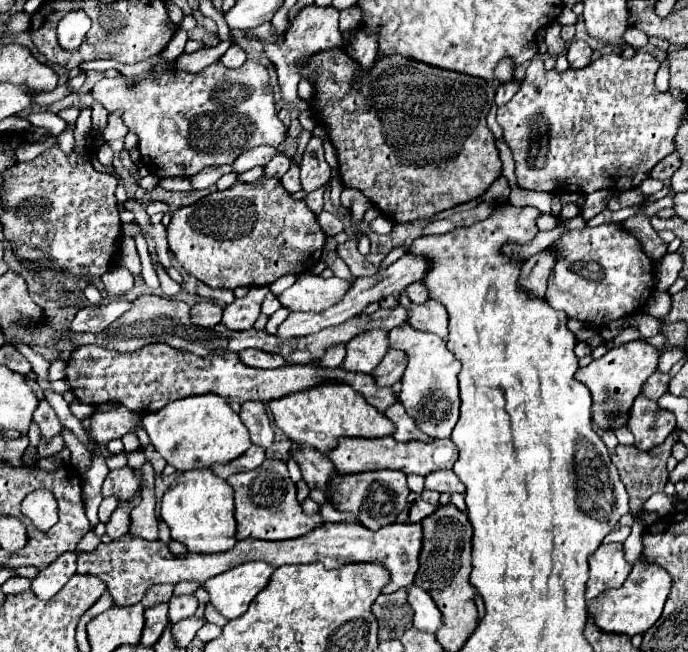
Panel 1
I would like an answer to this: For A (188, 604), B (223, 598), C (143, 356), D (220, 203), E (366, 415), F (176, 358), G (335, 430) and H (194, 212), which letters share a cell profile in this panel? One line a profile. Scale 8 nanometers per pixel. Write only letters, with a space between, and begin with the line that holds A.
A
B
C F
D H
E G

